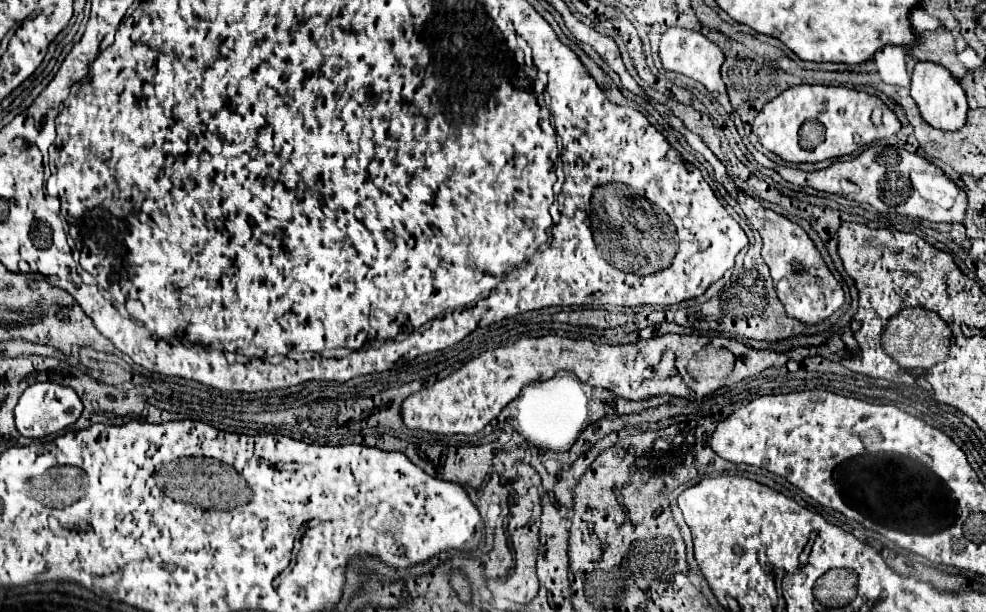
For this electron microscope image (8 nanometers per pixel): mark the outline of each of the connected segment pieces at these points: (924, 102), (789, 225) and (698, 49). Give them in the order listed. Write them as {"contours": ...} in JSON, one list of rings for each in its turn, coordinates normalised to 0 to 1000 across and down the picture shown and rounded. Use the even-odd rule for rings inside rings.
{"contours":[[[[929,101],[927,118],[925,118],[923,157],[929,163],[935,193],[943,206],[955,209],[955,212],[972,212],[972,209],[976,209],[976,203],[980,203],[980,183],[982,183],[980,154],[976,147],[974,134],[968,131],[968,124],[963,124],[963,118],[959,118],[959,111],[955,111],[955,105]]],[[[698,212],[698,222],[696,222],[696,232],[702,239],[702,245],[710,248],[724,275],[724,284],[726,284],[726,294],[738,310],[738,317],[751,333],[751,340],[755,343],[757,350],[757,359],[763,373],[767,373],[773,386],[773,422],[775,428],[779,431],[781,438],[781,448],[783,448],[783,458],[785,458],[785,474],[791,487],[791,493],[795,497],[797,503],[797,513],[809,526],[815,526],[819,533],[828,533],[836,523],[840,523],[848,507],[854,503],[854,497],[858,493],[858,484],[856,484],[856,474],[852,467],[852,461],[846,454],[846,448],[840,441],[838,428],[834,425],[832,412],[828,408],[826,395],[819,389],[819,382],[805,363],[797,359],[795,353],[775,340],[771,330],[763,327],[761,320],[757,320],[753,310],[748,310],[748,304],[740,294],[740,288],[736,284],[736,275],[734,268],[722,252],[722,245],[712,232],[712,225],[708,219],[702,219]]],[[[677,46],[671,56],[671,62],[669,62],[669,82],[667,82],[667,88],[669,88],[671,108],[675,114],[694,121],[694,124],[698,124],[698,127],[714,137],[716,147],[728,160],[728,167],[736,170],[736,183],[740,186],[738,150],[736,150],[736,141],[734,141],[734,134],[730,127],[730,108],[734,105],[734,85],[724,69],[720,69],[716,59],[712,59],[710,52],[704,52],[704,49]]]]}

